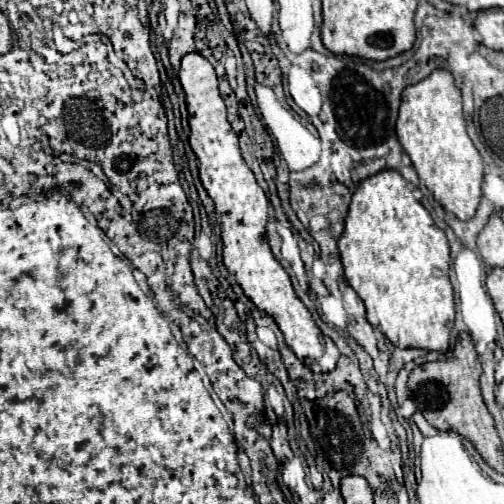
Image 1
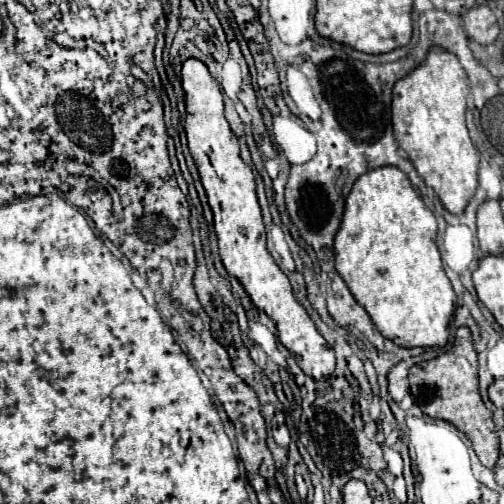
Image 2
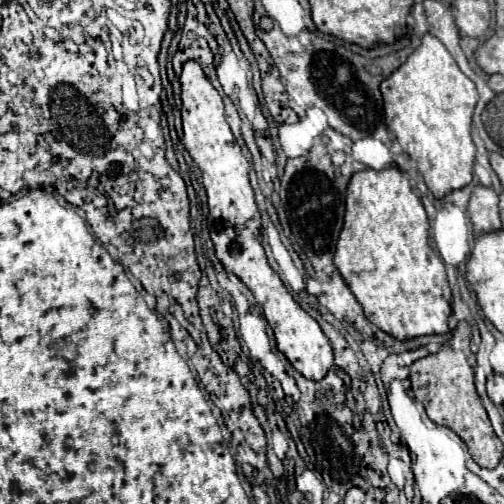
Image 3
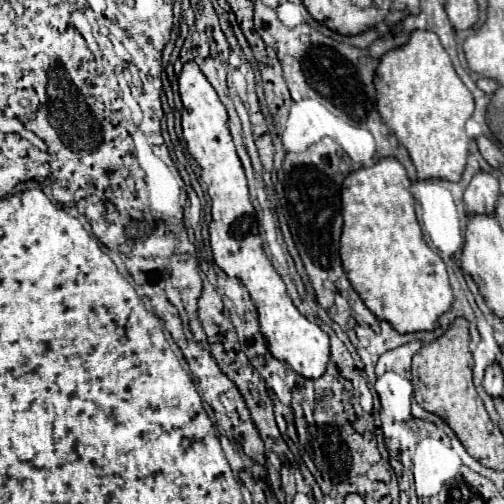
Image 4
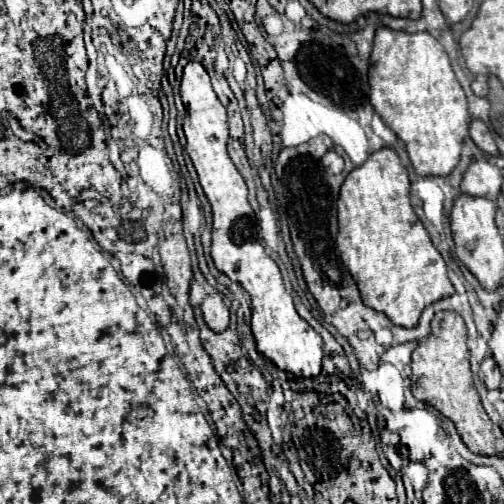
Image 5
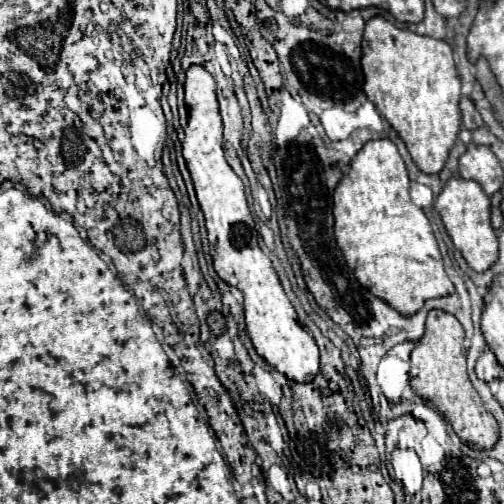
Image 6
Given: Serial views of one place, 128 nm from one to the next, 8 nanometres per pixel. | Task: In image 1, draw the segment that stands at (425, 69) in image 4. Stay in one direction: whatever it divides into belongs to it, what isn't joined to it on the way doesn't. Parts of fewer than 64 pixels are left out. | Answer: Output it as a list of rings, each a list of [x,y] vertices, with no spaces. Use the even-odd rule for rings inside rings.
[[[434,70],[426,80],[408,86],[402,92],[402,104],[400,104],[400,114],[398,114],[398,122],[396,122],[396,134],[398,140],[404,148],[404,152],[410,156],[418,176],[420,176],[420,184],[424,184],[430,194],[434,196],[434,200],[448,212],[452,212],[454,216],[458,216],[460,220],[472,220],[478,204],[480,204],[480,196],[482,196],[482,178],[484,178],[484,162],[480,152],[476,150],[476,146],[472,144],[472,140],[466,134],[466,120],[462,114],[462,96],[460,96],[460,88],[454,84],[454,78],[450,72],[446,70]]]

